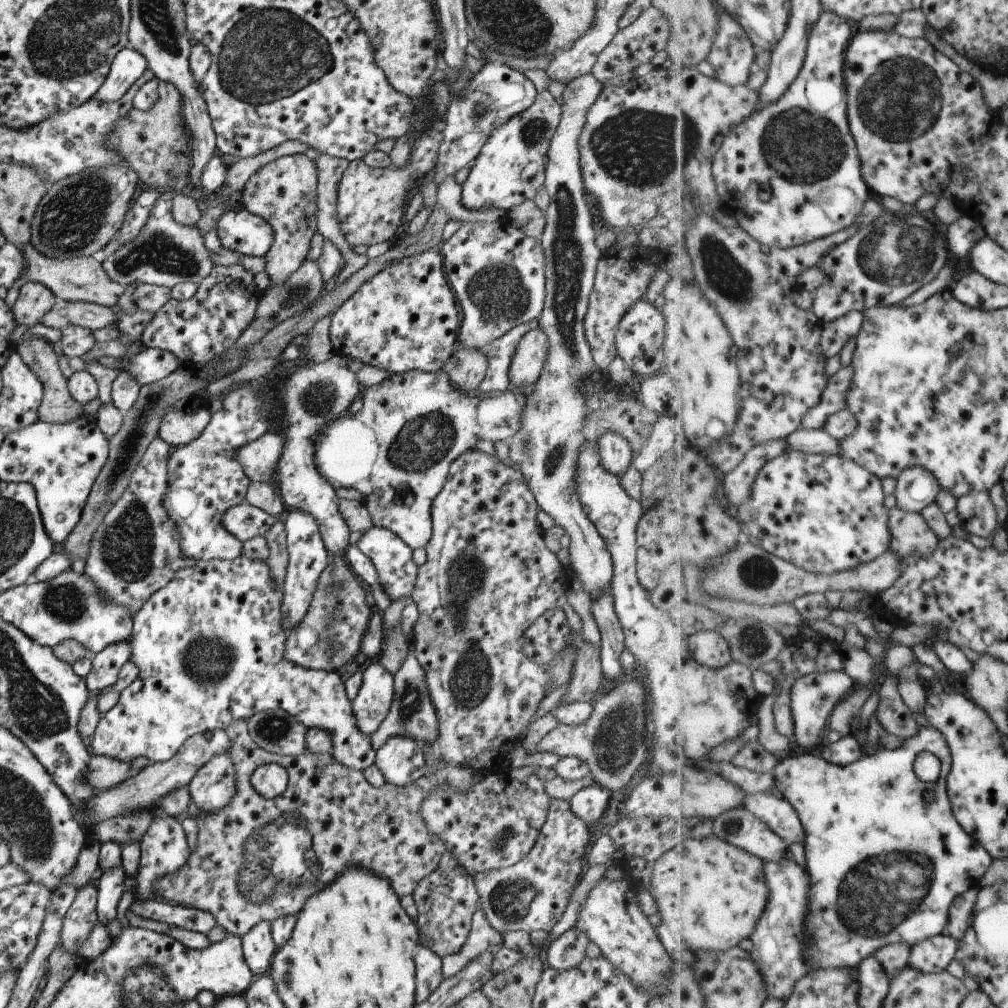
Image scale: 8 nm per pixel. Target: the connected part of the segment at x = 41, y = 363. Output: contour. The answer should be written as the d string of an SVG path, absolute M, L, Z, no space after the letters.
M27 338L23 339L15 348L15 352L21 358L21 362L27 366L27 370L31 370L35 374L35 378L42 383L43 397L37 408L37 421L47 424L63 424L63 422L71 422L82 413L82 406L73 401L69 395L66 386L66 379L63 378L58 367L59 354L56 347L43 338Z

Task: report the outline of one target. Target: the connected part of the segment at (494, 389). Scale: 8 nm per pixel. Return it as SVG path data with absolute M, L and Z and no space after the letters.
M536 320L514 326L502 337L479 349L481 354L487 358L488 367L483 380L477 385L477 394L486 396L487 394L502 393L509 390L507 371L515 345L529 329L535 328Z

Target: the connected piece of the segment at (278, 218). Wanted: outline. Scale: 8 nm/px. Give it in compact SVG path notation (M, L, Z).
M304 153L283 155L258 169L244 182L241 207L262 218L273 231L270 249L265 253L264 271L269 285L283 284L306 260L310 240L316 232L317 167Z

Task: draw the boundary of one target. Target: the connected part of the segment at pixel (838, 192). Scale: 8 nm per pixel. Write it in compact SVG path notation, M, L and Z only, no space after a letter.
M823 10L819 21L815 22L814 30L811 30L809 46L807 46L807 59L803 64L803 71L795 78L795 82L791 84L790 90L783 94L783 98L779 102L773 102L769 106L758 108L756 112L748 119L743 120L739 126L735 126L731 130L731 134L727 134L726 141L719 148L719 153L715 154L714 176L718 187L718 204L720 211L727 216L735 218L738 226L747 231L765 246L771 248L789 248L799 245L806 245L820 238L838 233L851 227L859 218L859 213L863 210L865 202L869 200L870 187L866 184L863 176L863 164L859 157L858 147L850 128L850 118L848 115L848 95L846 86L846 54L850 48L851 36L853 30L849 26L849 22L841 17L837 12L831 10Z

